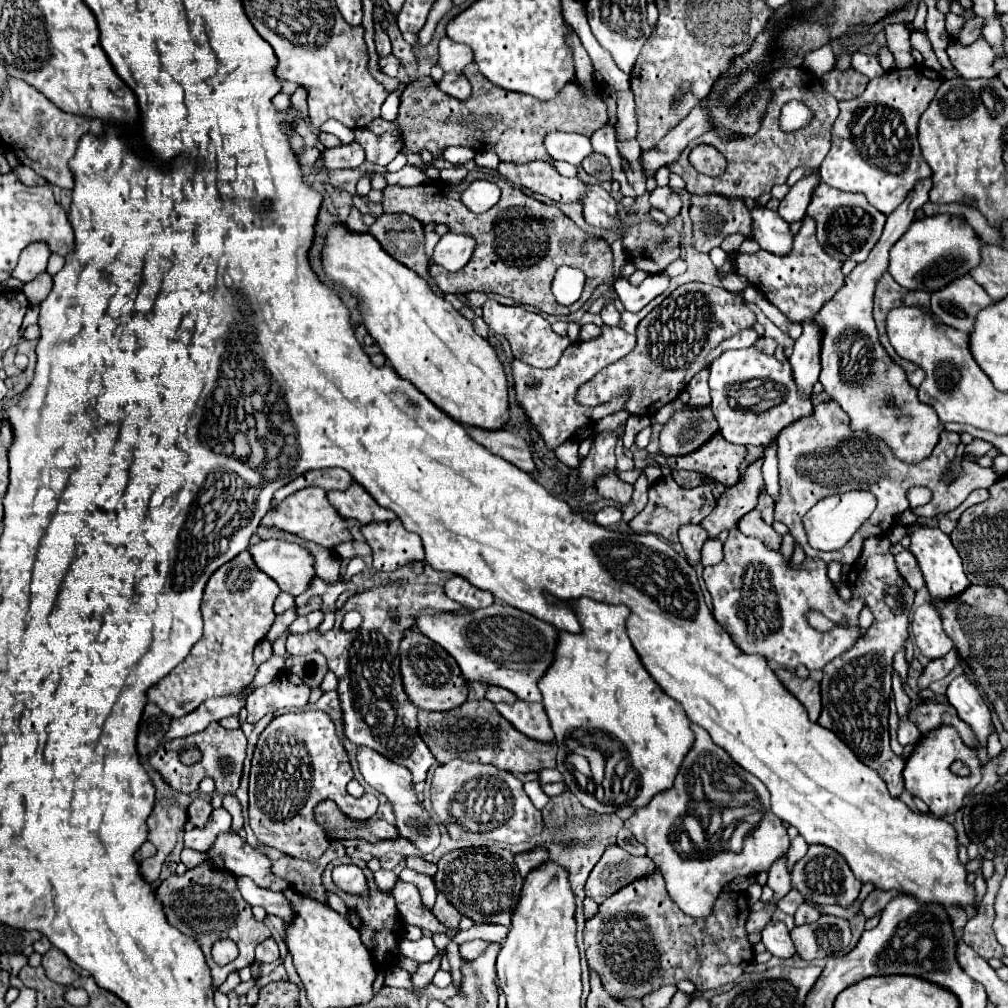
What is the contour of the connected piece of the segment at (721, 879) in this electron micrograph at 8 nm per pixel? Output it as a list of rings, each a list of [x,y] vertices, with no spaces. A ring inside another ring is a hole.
[[[691,725],[691,729],[695,733],[695,747],[685,757],[675,785],[655,795],[649,807],[637,809],[635,815],[625,821],[625,827],[647,847],[647,857],[665,877],[667,893],[679,909],[691,917],[707,917],[725,883],[731,883],[735,877],[769,871],[777,859],[787,855],[791,841],[783,821],[777,819],[769,807],[769,793],[763,783],[733,763],[733,759],[711,741],[705,729],[697,725]],[[745,805],[761,809],[763,817],[751,835],[745,837],[743,851],[733,853],[719,847],[721,841],[711,829],[711,817],[715,809],[723,811]]]

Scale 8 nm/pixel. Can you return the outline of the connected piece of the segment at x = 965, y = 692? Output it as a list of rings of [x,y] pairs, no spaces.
[[[959,675],[947,689],[949,703],[957,709],[957,715],[973,729],[979,747],[987,747],[987,739],[993,733],[991,709],[977,691],[977,687],[967,679],[967,675]]]

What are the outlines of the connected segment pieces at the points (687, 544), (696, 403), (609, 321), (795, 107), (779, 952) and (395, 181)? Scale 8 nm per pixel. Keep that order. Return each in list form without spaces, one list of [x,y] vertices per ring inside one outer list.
[[[685,525],[685,527],[681,527],[679,541],[681,541],[681,545],[685,549],[685,555],[687,555],[687,561],[691,565],[701,561],[701,547],[703,547],[703,543],[707,539],[709,539],[709,535],[701,525]]]
[[[703,369],[697,373],[697,383],[689,383],[687,391],[691,395],[689,399],[689,405],[691,407],[705,407],[711,403],[711,395],[709,395],[709,385],[707,385],[707,379],[709,379],[709,371]]]
[[[605,305],[601,309],[601,319],[605,325],[617,325],[619,323],[619,311],[615,309],[615,305]]]
[[[792,100],[781,109],[780,127],[784,132],[793,132],[805,127],[811,118],[813,118],[811,109],[799,101]]]
[[[771,921],[763,931],[763,945],[765,949],[773,955],[773,957],[779,957],[779,959],[789,959],[795,955],[795,947],[793,947],[793,941],[789,937],[789,931],[785,927],[785,923],[781,921]]]
[[[407,165],[407,167],[403,167],[401,171],[397,171],[397,173],[385,173],[385,177],[387,177],[387,183],[389,185],[409,185],[409,187],[413,187],[413,185],[423,185],[423,183],[429,183],[429,179],[425,177],[425,173],[421,171],[421,169],[417,169],[417,167],[411,167],[411,165]]]

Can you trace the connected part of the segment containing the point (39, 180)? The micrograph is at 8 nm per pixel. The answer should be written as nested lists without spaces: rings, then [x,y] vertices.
[[[19,165],[17,169],[13,169],[15,173],[17,173],[17,177],[25,183],[25,185],[29,185],[29,187],[33,187],[33,185],[47,185],[47,179],[43,179],[41,175],[37,175],[33,169],[29,169],[29,167],[25,167],[25,165]]]

